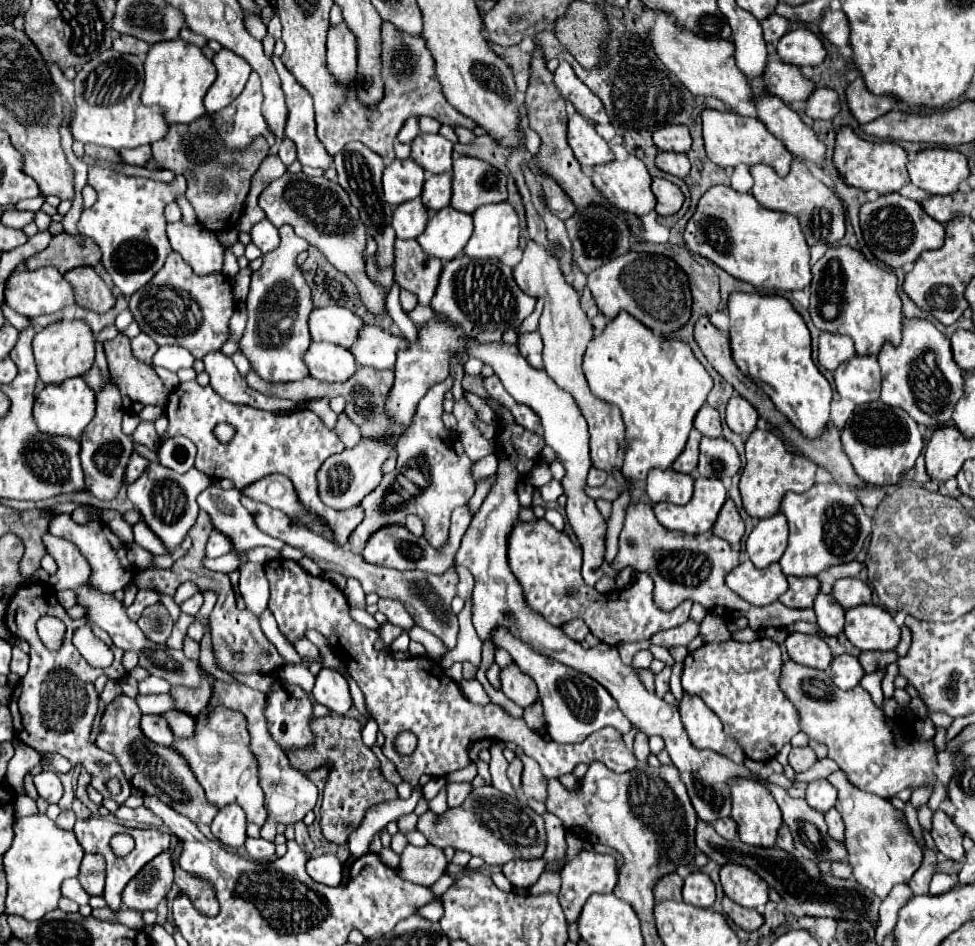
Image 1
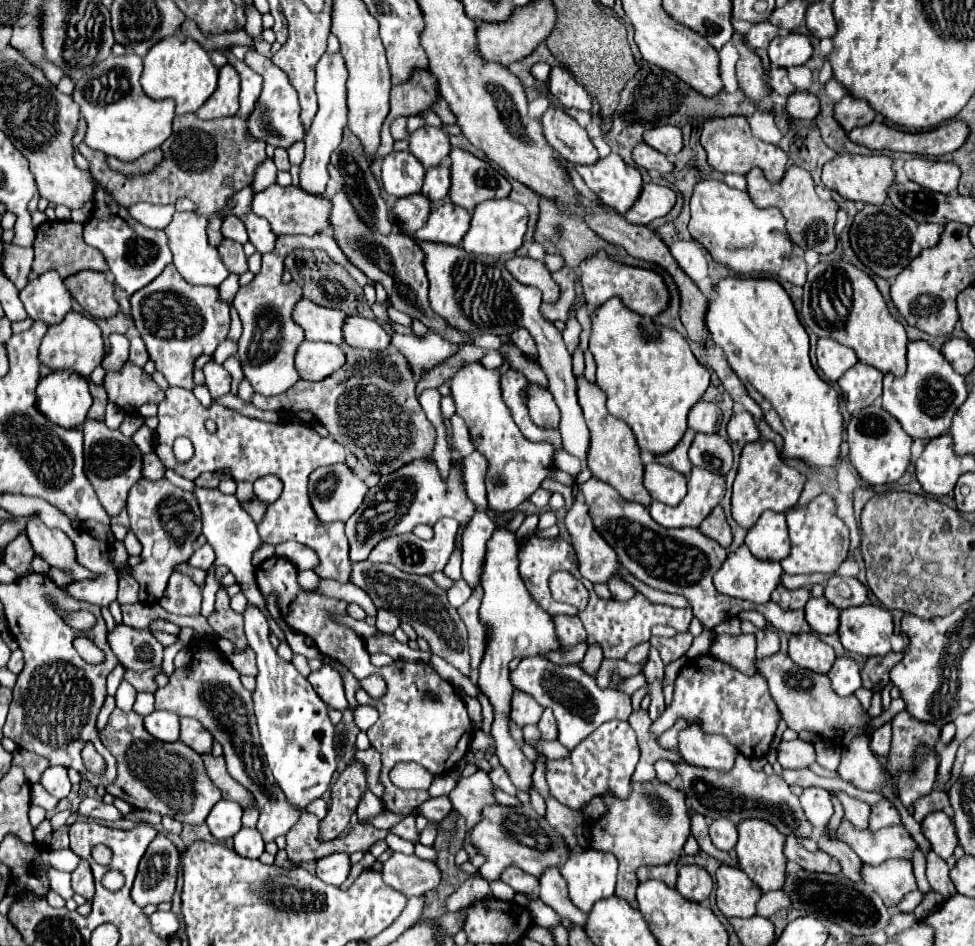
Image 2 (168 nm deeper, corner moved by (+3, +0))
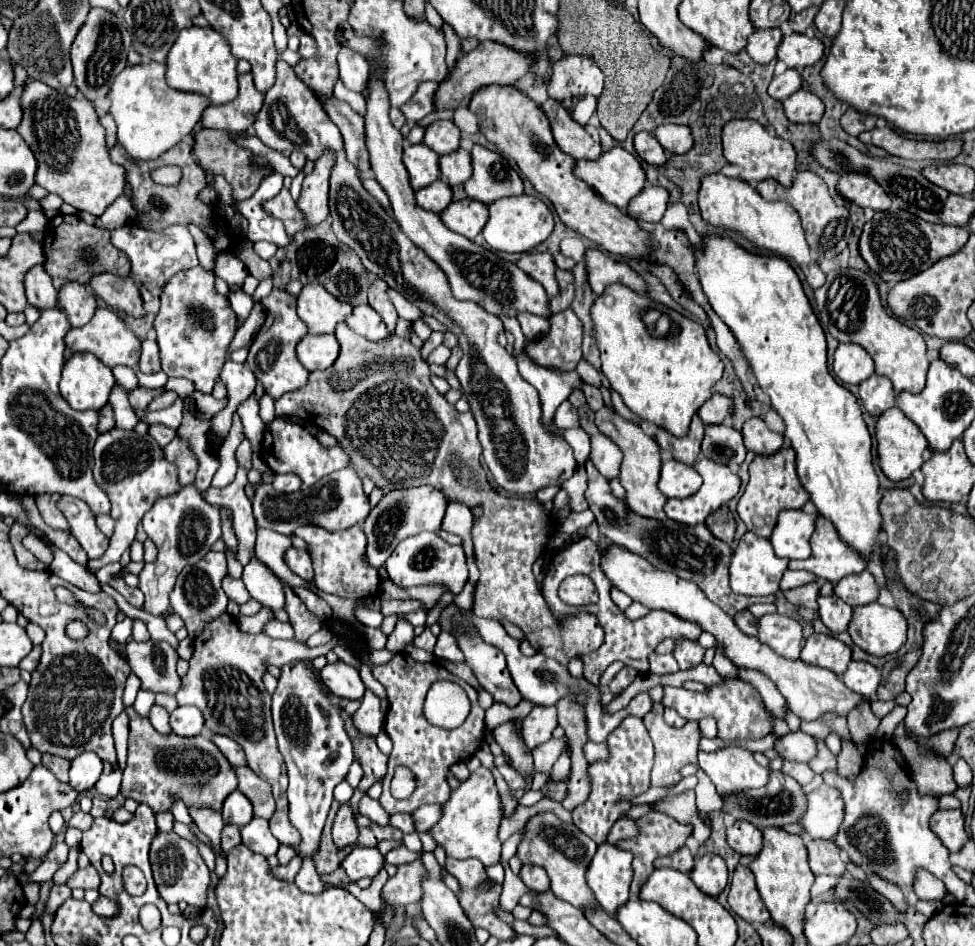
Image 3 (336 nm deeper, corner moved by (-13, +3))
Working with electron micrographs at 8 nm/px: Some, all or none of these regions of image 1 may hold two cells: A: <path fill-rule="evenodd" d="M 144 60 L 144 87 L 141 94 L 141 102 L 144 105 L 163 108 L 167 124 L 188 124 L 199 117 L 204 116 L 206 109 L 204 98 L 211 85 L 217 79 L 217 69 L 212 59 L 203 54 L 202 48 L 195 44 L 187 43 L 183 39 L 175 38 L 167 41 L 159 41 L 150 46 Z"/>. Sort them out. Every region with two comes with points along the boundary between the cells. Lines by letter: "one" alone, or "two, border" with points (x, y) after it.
A: one

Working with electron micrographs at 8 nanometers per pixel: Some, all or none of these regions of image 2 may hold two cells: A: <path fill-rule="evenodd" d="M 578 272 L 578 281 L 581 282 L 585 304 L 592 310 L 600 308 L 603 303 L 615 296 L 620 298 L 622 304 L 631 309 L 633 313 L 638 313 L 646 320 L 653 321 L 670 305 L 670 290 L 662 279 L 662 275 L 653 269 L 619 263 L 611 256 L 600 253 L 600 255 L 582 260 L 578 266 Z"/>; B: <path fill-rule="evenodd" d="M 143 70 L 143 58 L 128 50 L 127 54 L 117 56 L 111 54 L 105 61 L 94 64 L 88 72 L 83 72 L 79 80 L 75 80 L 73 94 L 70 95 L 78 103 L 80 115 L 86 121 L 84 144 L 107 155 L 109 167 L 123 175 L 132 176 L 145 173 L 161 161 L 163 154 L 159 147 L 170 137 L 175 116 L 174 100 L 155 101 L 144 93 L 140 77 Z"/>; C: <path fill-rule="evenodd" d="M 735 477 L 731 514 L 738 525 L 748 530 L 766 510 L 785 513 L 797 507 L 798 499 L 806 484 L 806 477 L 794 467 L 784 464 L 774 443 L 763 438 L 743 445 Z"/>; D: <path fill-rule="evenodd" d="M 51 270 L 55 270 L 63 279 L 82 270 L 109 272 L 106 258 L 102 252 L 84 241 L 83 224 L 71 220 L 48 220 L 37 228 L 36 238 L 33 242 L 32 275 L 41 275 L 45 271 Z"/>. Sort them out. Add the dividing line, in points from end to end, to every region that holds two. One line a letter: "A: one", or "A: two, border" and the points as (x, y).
A: one
B: two, border (158, 148), (151, 149), (131, 161), (122, 160), (113, 155), (107, 156)
C: one
D: one

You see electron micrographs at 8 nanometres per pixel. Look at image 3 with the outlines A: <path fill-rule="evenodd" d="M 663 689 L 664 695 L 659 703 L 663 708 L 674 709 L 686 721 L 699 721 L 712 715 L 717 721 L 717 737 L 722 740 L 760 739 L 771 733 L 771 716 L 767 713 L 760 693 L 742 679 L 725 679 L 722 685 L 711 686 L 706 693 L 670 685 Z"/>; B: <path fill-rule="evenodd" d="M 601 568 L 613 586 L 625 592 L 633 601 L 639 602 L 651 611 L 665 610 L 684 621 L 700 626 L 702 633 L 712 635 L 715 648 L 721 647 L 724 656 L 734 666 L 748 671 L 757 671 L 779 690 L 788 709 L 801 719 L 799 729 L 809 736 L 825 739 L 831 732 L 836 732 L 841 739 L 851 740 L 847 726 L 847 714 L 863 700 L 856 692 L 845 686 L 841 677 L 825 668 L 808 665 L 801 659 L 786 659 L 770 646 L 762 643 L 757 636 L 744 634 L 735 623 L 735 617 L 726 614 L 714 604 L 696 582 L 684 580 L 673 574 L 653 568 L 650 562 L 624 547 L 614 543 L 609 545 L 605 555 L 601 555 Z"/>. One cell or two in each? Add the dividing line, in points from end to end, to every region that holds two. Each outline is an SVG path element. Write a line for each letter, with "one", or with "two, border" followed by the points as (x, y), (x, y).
A: one
B: two, border (845, 717), (843, 715), (840, 716), (834, 711), (826, 711), (815, 719), (801, 720)

